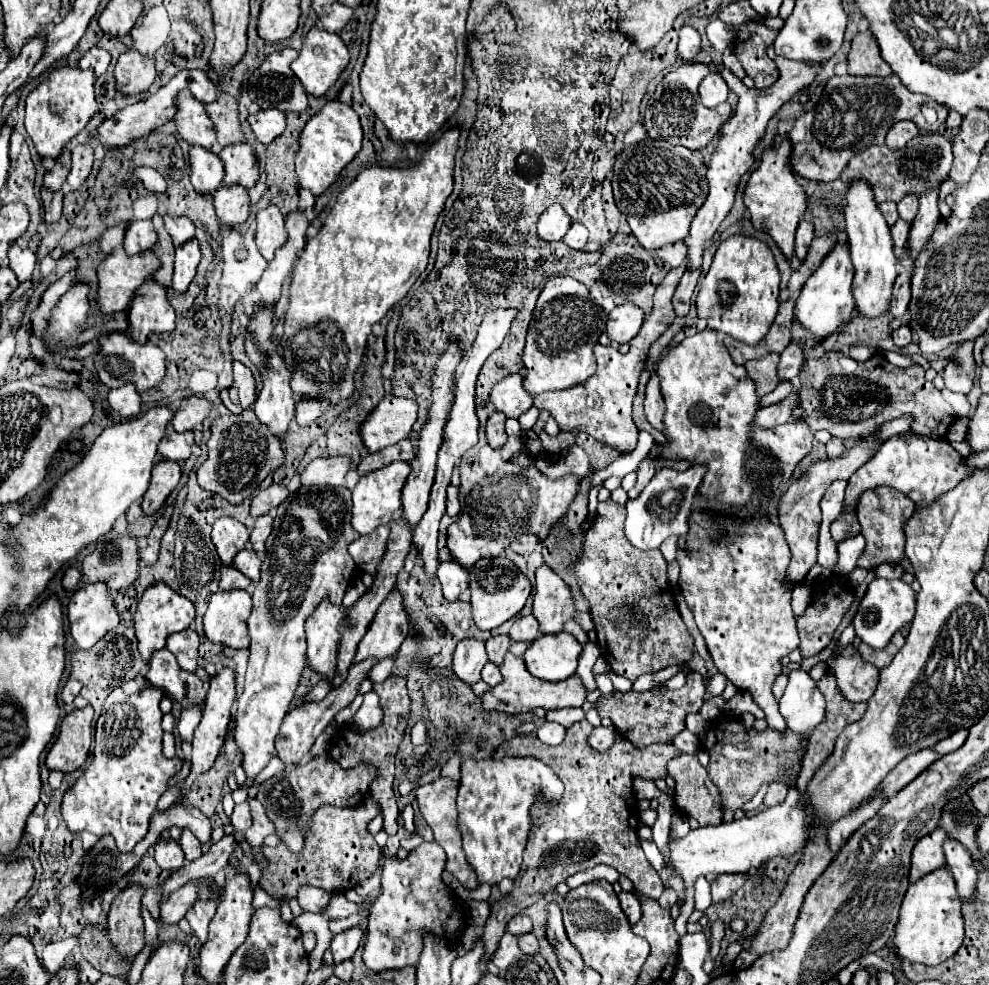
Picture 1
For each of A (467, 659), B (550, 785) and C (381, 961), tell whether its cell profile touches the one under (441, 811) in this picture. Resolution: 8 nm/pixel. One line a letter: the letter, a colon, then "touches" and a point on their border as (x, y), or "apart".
A: apart
B: touches (460, 836)
C: touches (444, 852)

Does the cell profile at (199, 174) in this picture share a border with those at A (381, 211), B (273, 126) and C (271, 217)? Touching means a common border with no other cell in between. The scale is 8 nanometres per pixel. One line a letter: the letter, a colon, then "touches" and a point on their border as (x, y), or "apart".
A: apart
B: apart
C: apart

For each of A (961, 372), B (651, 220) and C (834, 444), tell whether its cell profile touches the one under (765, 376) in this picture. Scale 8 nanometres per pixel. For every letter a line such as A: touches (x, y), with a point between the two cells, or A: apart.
A: apart
B: apart
C: apart

